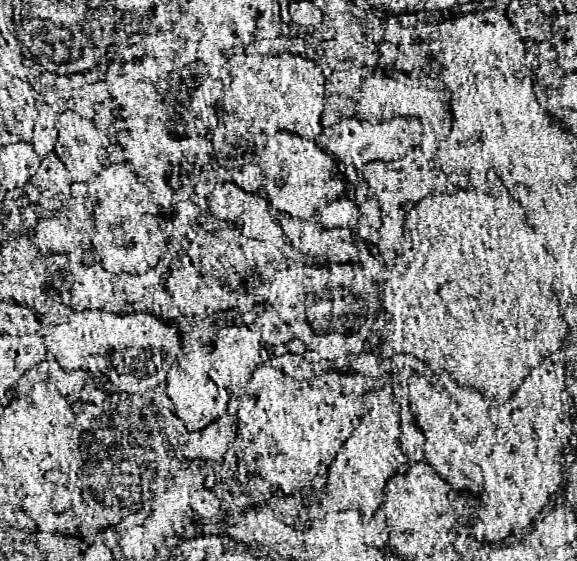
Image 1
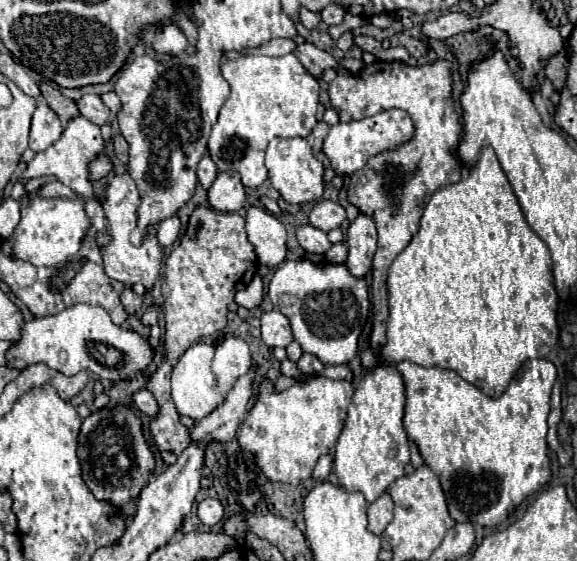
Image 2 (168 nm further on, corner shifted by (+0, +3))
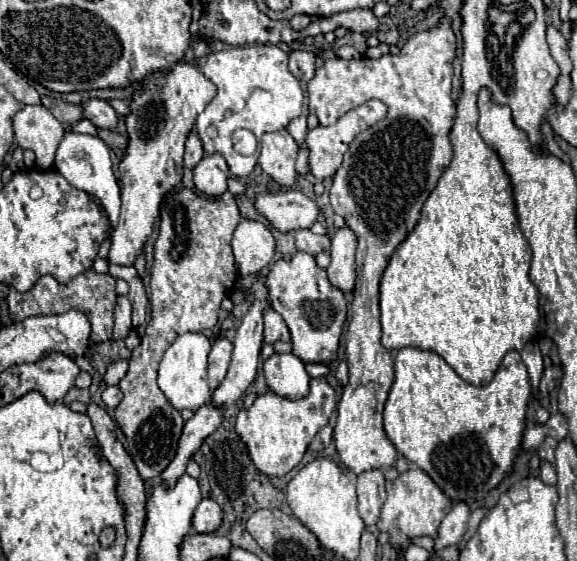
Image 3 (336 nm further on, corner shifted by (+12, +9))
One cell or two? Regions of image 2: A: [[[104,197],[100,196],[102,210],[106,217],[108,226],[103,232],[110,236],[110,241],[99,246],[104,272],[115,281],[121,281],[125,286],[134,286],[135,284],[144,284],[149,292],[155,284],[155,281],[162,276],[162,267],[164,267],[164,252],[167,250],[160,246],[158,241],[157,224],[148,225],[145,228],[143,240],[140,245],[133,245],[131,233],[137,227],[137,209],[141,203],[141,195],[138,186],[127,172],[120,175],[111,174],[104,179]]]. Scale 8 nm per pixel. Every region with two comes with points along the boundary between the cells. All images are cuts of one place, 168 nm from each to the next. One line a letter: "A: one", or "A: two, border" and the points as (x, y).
A: one

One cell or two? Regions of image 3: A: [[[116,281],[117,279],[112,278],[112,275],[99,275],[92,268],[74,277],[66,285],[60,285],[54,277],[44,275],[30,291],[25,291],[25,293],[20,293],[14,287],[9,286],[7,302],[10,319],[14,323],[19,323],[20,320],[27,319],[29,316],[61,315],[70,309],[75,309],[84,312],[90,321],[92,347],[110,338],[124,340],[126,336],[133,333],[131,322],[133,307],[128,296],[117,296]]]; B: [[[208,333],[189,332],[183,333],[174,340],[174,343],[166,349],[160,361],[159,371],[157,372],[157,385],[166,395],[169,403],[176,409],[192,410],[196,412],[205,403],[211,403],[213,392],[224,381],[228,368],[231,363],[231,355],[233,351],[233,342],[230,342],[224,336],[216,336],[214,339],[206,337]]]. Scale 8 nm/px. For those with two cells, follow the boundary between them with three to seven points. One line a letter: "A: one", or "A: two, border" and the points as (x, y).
A: two, border (117, 296), (112, 311), (113, 326), (111, 337)
B: two, border (212, 339), (207, 354), (206, 367), (207, 382), (212, 392)

